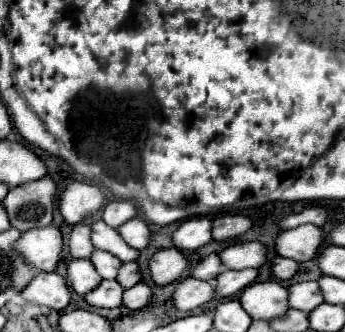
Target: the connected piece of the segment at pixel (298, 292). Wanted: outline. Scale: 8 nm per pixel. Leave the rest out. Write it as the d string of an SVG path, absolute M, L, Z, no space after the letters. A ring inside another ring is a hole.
M297 282L291 284L287 292L289 292L289 306L291 308L303 306L301 308L303 312L311 312L313 308L319 306L319 302L323 302L323 294L317 282Z

